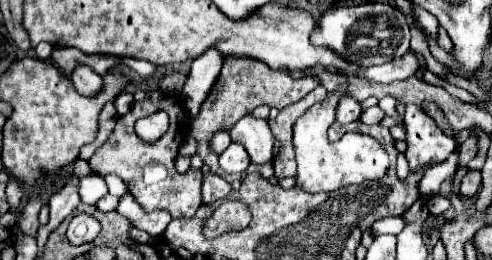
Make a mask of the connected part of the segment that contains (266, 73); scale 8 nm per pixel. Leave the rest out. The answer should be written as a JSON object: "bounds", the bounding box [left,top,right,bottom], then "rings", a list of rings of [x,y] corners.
{"bounds":[191,55,311,179],"rings":[[[227,55],[223,61],[223,69],[221,75],[217,79],[217,83],[211,87],[207,99],[203,101],[199,113],[195,115],[193,123],[191,123],[191,137],[197,141],[197,155],[203,159],[203,163],[217,175],[229,179],[231,175],[227,175],[221,167],[219,167],[219,155],[211,151],[211,139],[215,133],[219,131],[231,131],[231,127],[249,111],[253,111],[259,105],[273,105],[275,109],[283,109],[291,103],[301,101],[301,97],[305,97],[311,91],[311,75],[303,77],[303,79],[293,79],[289,75],[289,71],[285,69],[271,69],[269,65],[265,65],[259,59],[251,59],[251,57],[239,57],[239,55]]]}

